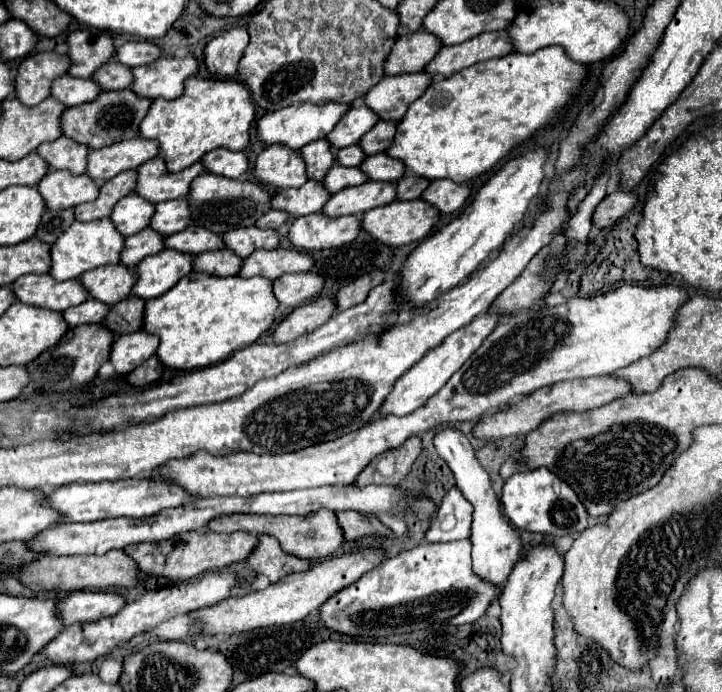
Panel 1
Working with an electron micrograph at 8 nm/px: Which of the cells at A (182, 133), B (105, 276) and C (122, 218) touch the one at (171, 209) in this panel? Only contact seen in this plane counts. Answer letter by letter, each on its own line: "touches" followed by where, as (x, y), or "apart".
A: apart
B: apart
C: touches (153, 214)

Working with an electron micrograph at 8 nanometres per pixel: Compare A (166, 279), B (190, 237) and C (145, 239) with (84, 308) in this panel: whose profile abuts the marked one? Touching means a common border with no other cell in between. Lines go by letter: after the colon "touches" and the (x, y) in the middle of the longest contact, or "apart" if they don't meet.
A: apart
B: apart
C: apart

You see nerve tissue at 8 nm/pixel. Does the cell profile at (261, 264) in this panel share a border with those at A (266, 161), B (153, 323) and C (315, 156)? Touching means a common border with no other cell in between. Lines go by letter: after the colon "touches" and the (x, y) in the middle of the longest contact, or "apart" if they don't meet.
A: apart
B: touches (256, 275)
C: apart

